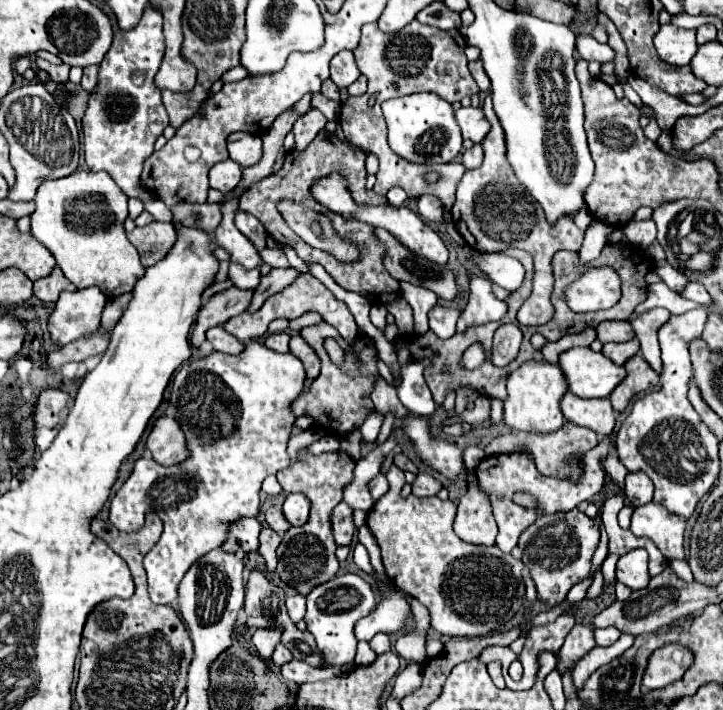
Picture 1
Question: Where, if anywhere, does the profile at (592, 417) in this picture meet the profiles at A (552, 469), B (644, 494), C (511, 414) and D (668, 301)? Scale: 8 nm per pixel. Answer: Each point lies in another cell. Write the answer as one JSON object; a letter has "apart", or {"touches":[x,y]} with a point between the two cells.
{"A":{"touches":[582,426]},"B":"apart","C":{"touches":[560,407]},"D":"apart"}

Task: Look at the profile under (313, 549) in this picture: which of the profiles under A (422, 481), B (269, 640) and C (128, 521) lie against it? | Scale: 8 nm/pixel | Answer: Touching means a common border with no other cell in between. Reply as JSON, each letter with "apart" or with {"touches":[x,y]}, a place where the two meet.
{"A":"apart","B":"apart","C":{"touches":[282,469]}}

